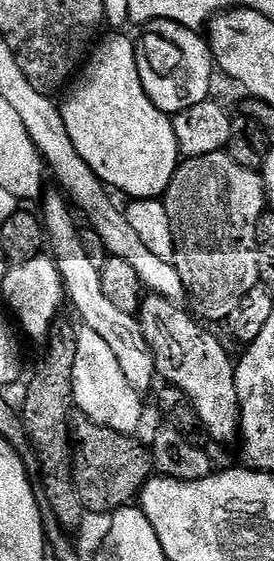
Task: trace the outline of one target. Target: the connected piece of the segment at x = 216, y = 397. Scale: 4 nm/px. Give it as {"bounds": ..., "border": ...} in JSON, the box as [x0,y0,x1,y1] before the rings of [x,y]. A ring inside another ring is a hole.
{"bounds":[137,296,241,445],"border":[[[144,296],[137,316],[141,331],[145,331],[145,339],[153,351],[156,374],[187,396],[199,417],[200,426],[217,444],[231,445],[234,441],[236,444],[241,437],[236,362],[233,357],[231,361],[226,347],[207,330],[210,328],[200,324],[182,304],[164,297]]]}

